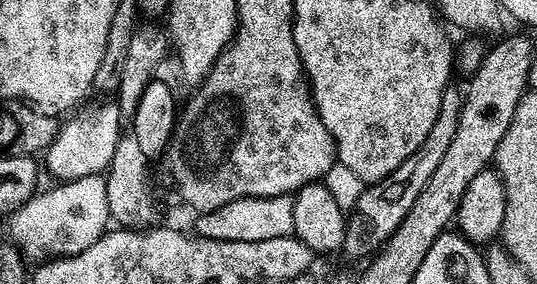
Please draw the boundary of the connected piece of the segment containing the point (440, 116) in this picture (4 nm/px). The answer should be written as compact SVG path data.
M449 88L441 96L441 112L437 112L437 120L433 120L433 128L429 128L429 136L425 136L425 144L405 160L391 177L368 185L357 200L354 213L347 219L347 235L343 241L342 253L351 258L363 258L366 254L374 255L394 233L395 229L405 220L406 214L413 208L413 202L424 191L429 180L441 165L445 152L453 144L457 134L459 114L463 110L464 91Z

